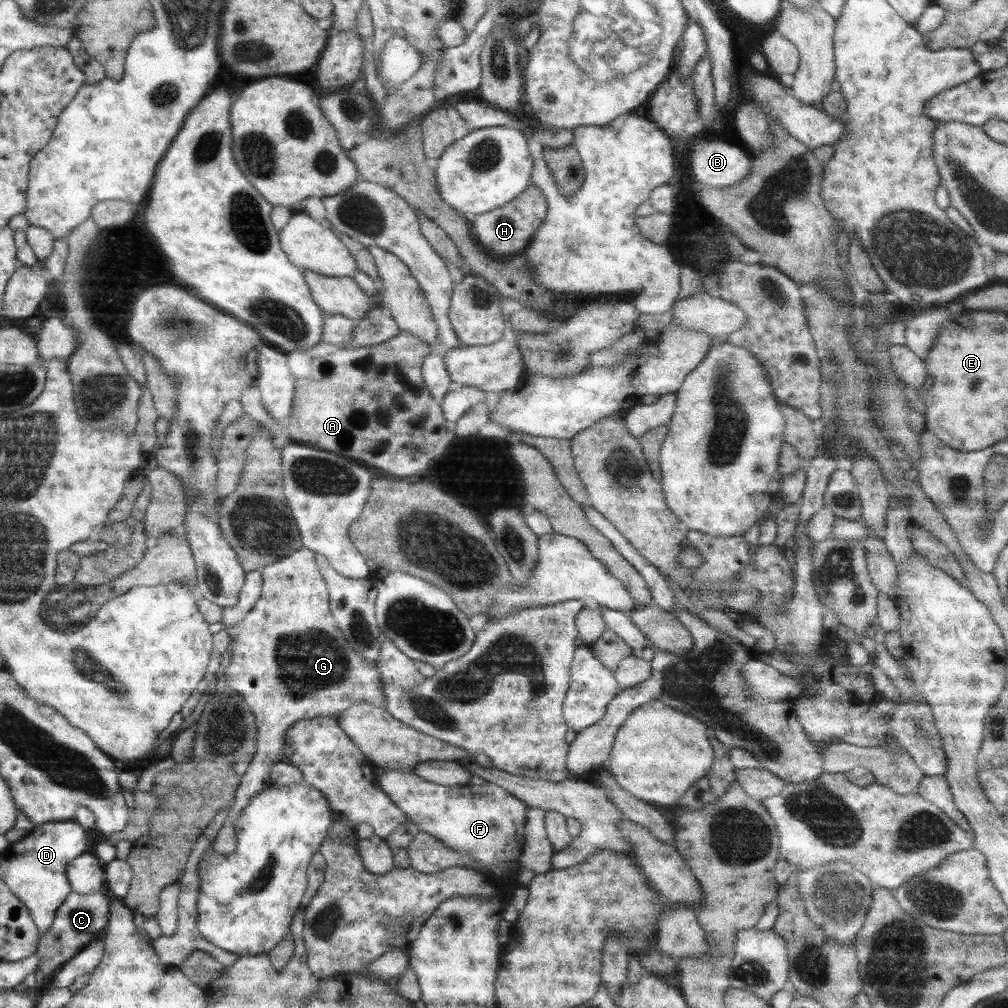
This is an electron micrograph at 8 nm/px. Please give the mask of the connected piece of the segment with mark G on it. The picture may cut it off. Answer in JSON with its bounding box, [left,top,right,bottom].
[209,546,386,854]

